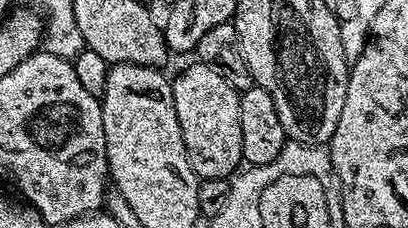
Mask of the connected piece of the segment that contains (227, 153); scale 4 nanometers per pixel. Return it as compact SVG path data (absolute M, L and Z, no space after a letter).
M193 62L190 68L183 69L178 74L177 80L175 76L172 86L175 114L179 118L179 130L183 130L183 146L187 150L191 170L196 174L198 181L211 178L229 180L243 164L241 158L243 154L243 126L239 126L241 93L229 85L227 78L223 78L223 74L219 74L219 70L200 62Z

